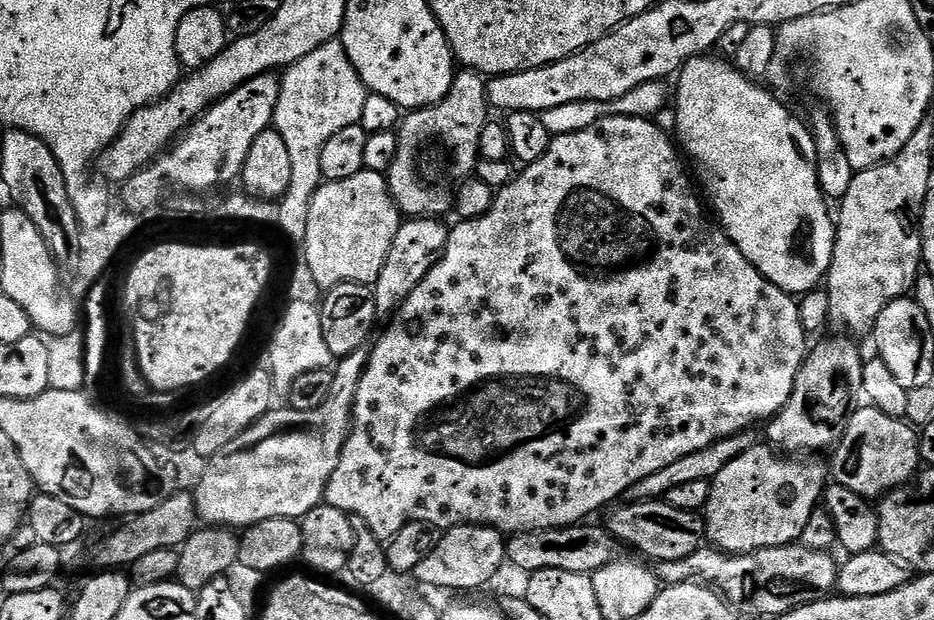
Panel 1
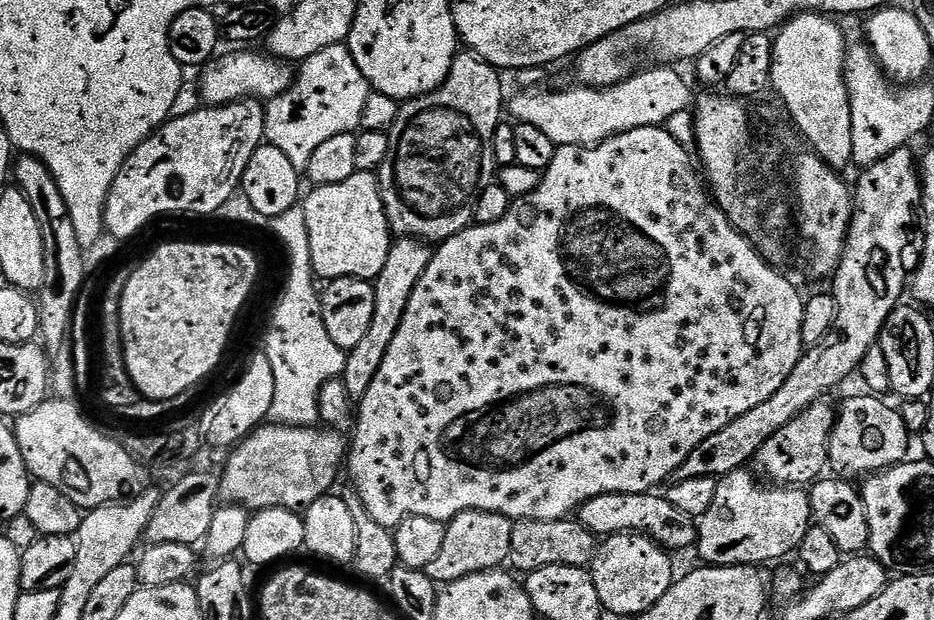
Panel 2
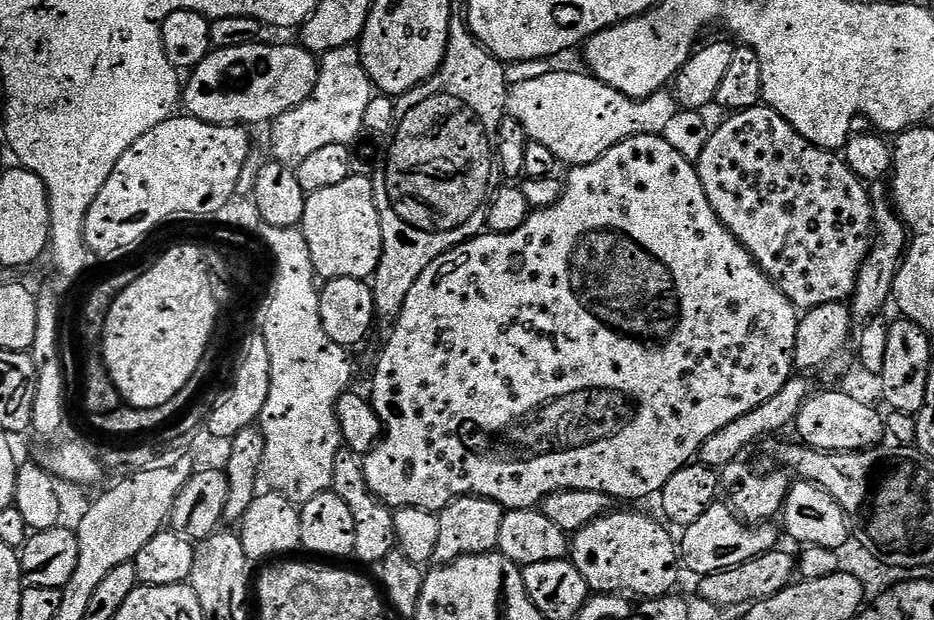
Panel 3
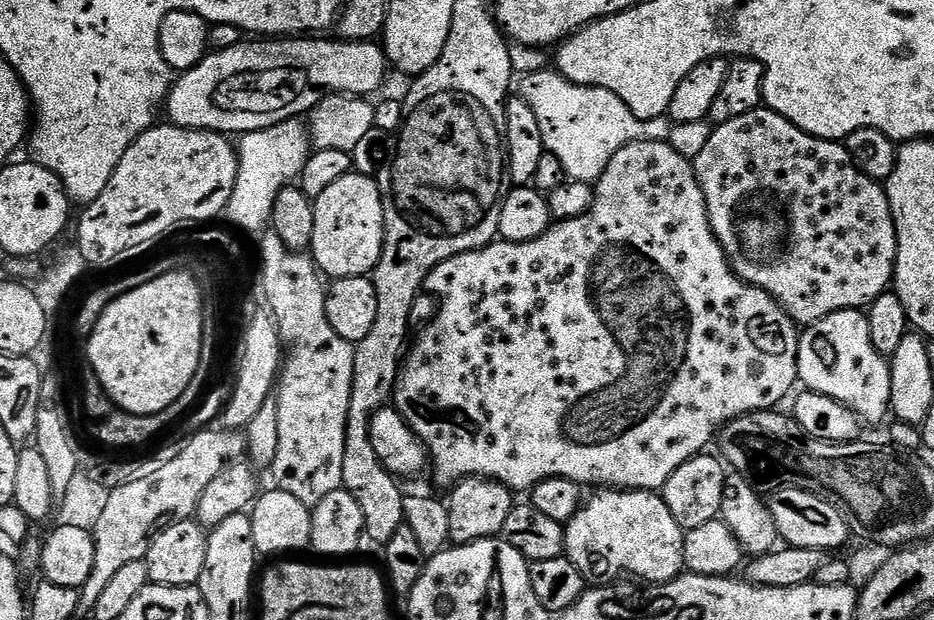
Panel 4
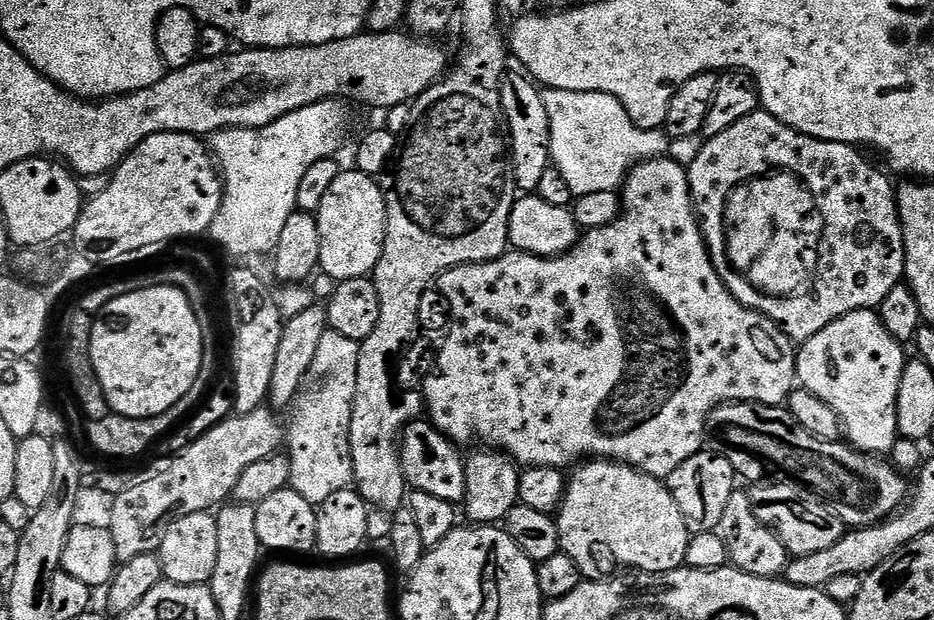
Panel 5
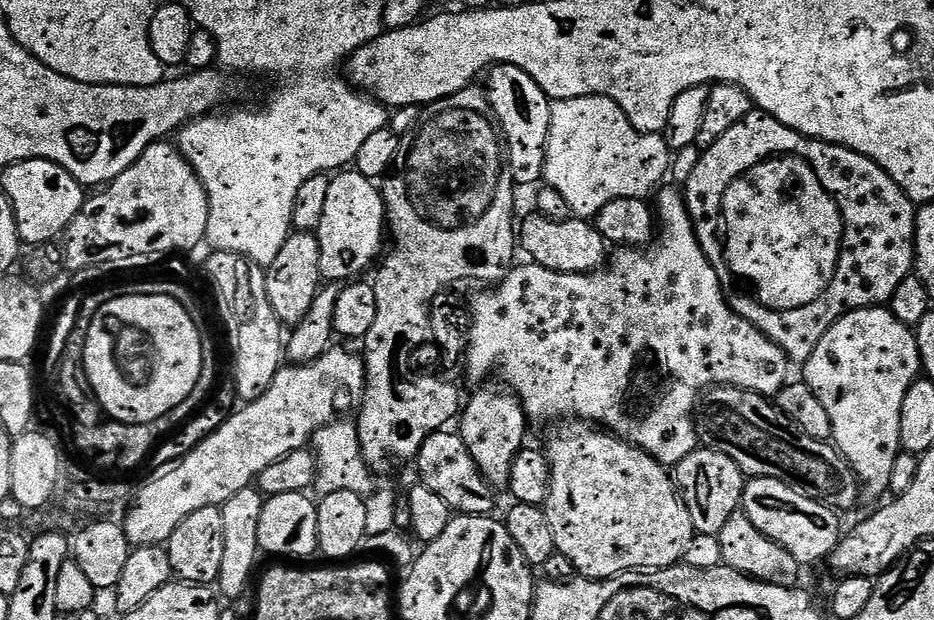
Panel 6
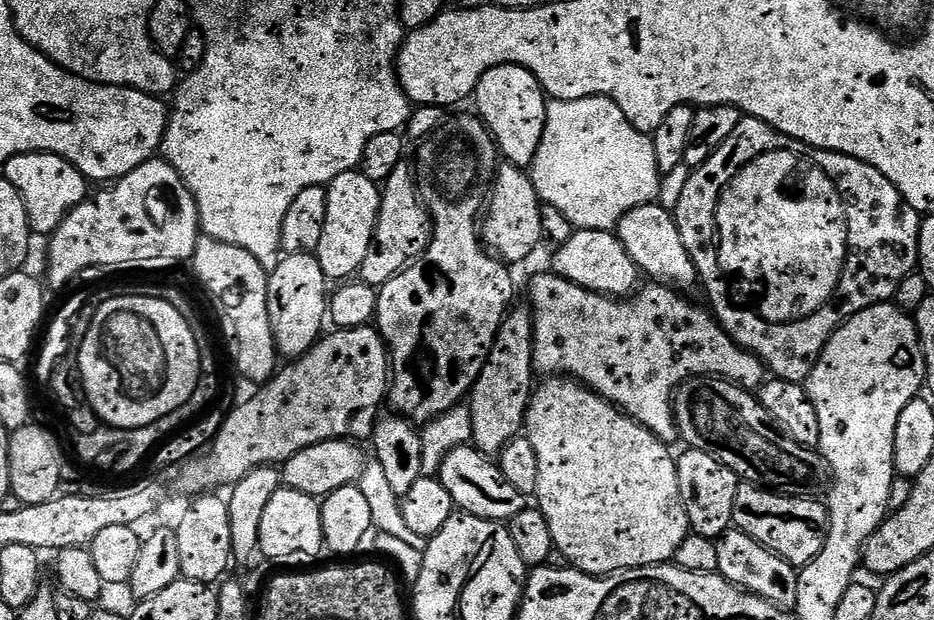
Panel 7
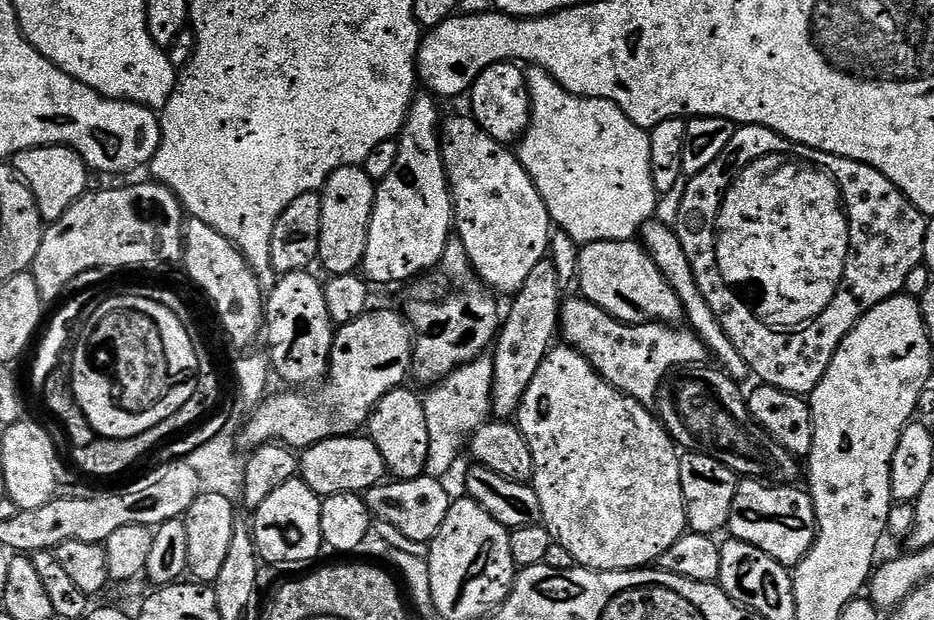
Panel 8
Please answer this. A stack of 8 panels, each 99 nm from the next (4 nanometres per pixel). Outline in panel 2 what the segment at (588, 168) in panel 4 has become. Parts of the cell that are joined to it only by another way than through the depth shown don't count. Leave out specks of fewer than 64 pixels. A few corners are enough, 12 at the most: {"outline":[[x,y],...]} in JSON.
{"outline":[[672,66],[609,88],[511,97],[557,146],[659,128],[694,91]]}

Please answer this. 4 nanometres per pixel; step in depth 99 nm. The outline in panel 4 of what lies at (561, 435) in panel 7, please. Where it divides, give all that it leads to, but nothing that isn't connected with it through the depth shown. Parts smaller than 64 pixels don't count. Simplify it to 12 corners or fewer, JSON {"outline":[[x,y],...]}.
{"outline":[[600,490],[564,530],[588,582],[685,571],[663,495]]}

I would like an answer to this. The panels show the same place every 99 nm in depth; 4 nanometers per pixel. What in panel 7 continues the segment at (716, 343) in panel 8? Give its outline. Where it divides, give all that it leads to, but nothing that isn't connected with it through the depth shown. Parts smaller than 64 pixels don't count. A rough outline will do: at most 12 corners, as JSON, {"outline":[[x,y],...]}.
{"outline":[[659,202],[614,231],[649,281],[697,287],[675,215]]}

